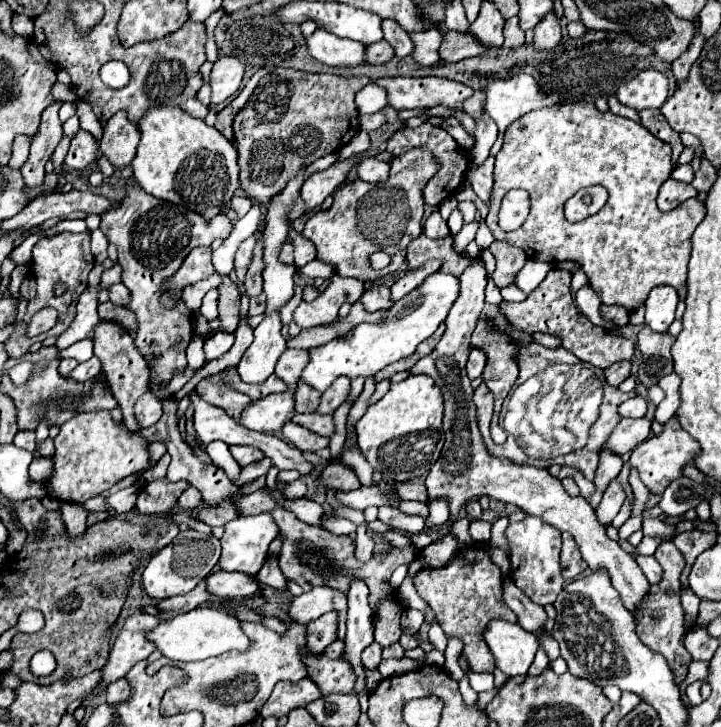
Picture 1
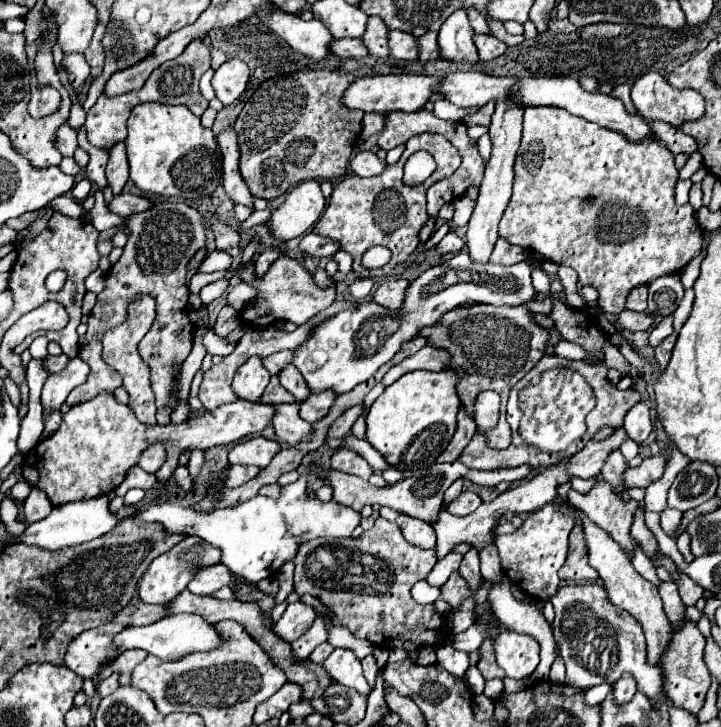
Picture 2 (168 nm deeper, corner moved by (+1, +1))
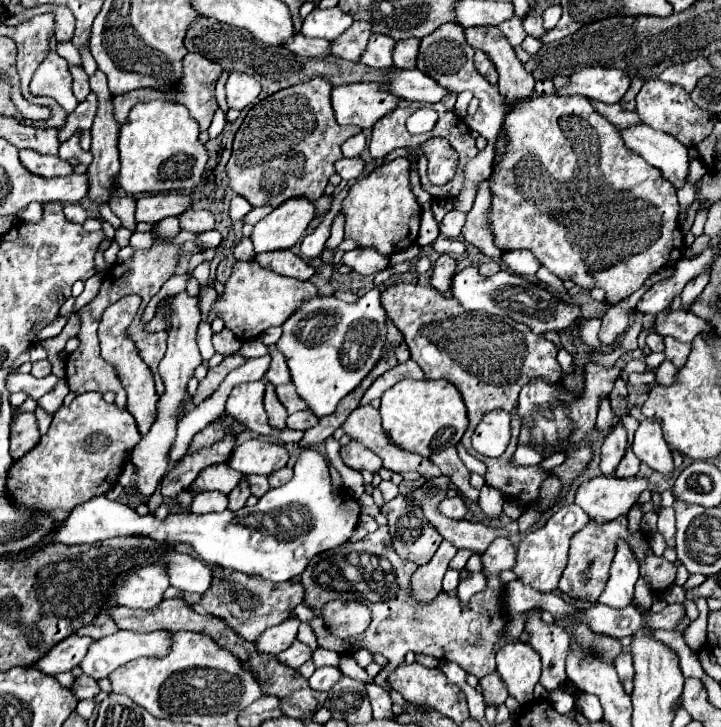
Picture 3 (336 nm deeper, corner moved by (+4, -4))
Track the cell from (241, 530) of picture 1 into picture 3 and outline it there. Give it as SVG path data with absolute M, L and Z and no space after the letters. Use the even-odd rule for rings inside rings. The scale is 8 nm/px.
M306 448L302 450L298 462L294 464L294 476L290 482L286 482L280 488L268 490L254 506L244 506L236 512L224 510L224 512L210 512L210 514L194 514L194 512L172 512L164 520L158 520L156 514L148 512L146 516L136 514L130 506L122 502L112 502L106 496L96 496L84 504L78 504L68 518L50 532L52 544L66 544L66 546L76 546L76 544L92 544L116 536L148 536L160 544L184 544L192 548L202 562L208 566L220 566L220 568L232 568L238 572L244 572L248 576L262 576L266 580L274 583L286 582L294 576L300 576L306 564L314 554L320 554L324 550L336 548L344 544L352 530L356 528L360 508L352 496L346 492L332 492L330 486L330 474L324 458L312 450Z

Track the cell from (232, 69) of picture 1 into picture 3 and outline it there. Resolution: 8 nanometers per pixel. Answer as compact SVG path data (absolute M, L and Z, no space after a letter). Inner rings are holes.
M230 72L226 80L228 108L242 110L260 94L260 82L244 72Z

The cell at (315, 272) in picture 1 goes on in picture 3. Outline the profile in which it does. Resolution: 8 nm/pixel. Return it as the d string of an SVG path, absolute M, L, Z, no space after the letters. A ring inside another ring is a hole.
M356 248L350 252L344 252L344 264L358 274L376 274L388 266L388 258L370 248L368 250Z

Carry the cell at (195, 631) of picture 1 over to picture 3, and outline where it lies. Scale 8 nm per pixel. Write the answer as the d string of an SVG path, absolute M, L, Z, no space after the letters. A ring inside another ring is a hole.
M120 630L112 636L106 636L106 638L100 638L100 640L94 640L92 646L88 648L88 654L86 658L82 660L80 668L84 670L86 676L92 676L94 680L102 680L102 678L108 678L116 668L120 668L122 664L130 662L130 660L136 660L140 656L146 656L146 658L164 658L168 654L168 648L172 648L172 636L170 632L148 632L148 634L136 634L136 632L128 632L128 630Z

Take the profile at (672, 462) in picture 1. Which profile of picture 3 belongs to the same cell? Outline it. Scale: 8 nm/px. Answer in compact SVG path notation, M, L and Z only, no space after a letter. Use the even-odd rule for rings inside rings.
M598 476L586 480L576 490L574 502L598 524L628 514L638 496L650 488L648 478L616 478Z

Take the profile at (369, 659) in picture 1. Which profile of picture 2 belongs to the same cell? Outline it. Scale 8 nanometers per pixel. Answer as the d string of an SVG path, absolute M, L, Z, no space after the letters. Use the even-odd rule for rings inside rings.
M367 655L367 657L363 659L363 673L365 673L365 679L367 679L367 683L371 685L371 689L375 689L375 679L377 679L379 667L375 665L373 655Z

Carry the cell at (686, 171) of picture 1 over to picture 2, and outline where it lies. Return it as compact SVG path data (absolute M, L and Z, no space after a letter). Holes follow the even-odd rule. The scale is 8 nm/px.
M687 179L687 181L679 181L677 183L677 187L675 187L675 201L677 201L677 205L685 205L687 201L689 201L689 189L691 189L691 181Z

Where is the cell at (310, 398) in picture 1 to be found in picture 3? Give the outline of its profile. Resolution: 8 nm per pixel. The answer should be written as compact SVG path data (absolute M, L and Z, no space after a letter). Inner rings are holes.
M270 346L270 356L272 356L272 364L270 364L270 368L268 368L266 378L268 378L274 386L290 384L290 382L292 382L292 376L288 376L288 366L286 366L284 356L282 356L274 346Z

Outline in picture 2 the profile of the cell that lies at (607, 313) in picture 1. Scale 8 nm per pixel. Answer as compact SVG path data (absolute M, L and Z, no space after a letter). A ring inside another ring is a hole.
M621 311L619 313L619 327L627 329L627 331L647 331L651 329L655 323L655 315L647 315L647 311L643 313L635 313L635 311Z

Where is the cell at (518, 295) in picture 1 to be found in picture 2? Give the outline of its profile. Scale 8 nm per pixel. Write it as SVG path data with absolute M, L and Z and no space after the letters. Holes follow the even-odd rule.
M546 298L543 302L530 301L524 304L531 312L541 313L548 316L552 310L552 301L550 298Z

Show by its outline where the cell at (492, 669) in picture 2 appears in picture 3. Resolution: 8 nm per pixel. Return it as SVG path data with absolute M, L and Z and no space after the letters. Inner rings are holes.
M490 672L488 676L480 678L480 688L482 688L482 694L484 694L484 700L498 706L506 700L508 696L508 690L504 686L504 682L500 680L500 676L496 672Z

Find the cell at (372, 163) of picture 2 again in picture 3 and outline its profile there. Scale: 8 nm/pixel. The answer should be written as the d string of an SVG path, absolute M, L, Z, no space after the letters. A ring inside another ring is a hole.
M342 158L334 164L336 172L342 176L342 180L350 182L350 180L356 180L362 176L364 172L364 160L362 158Z

